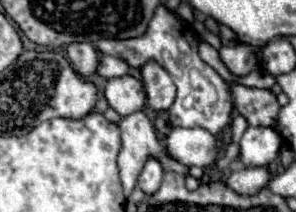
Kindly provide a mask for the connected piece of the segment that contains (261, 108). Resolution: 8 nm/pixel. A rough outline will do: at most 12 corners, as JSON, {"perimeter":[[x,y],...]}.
{"perimeter":[[234,82],[236,110],[250,126],[274,126],[280,104],[270,90]]}

